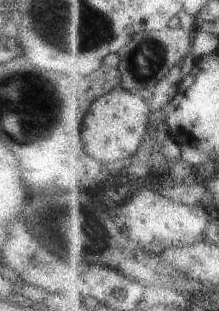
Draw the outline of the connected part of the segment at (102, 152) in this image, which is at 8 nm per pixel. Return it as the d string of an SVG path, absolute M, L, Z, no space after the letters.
M121 87L100 96L85 115L83 122L85 152L103 162L127 161L143 144L152 111L150 104L138 92L127 91Z

